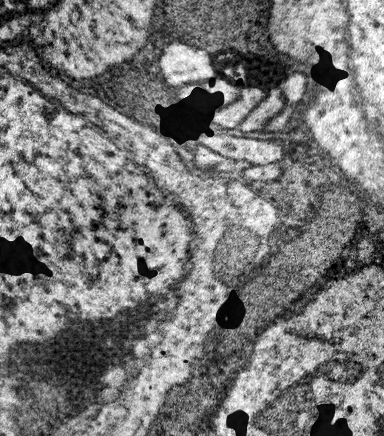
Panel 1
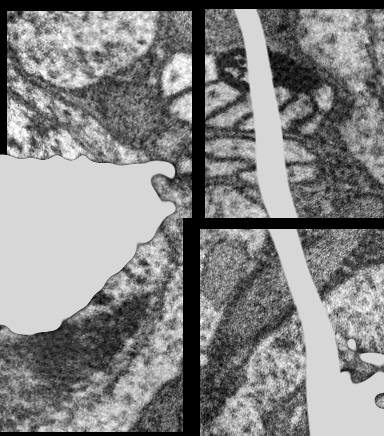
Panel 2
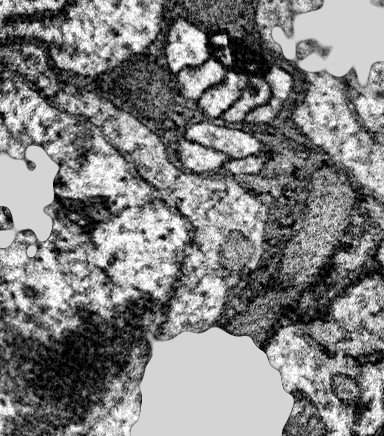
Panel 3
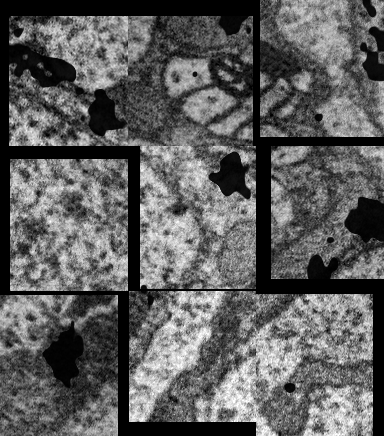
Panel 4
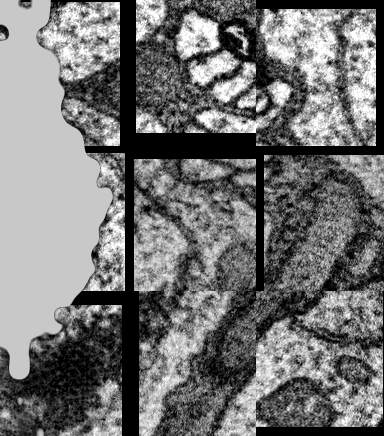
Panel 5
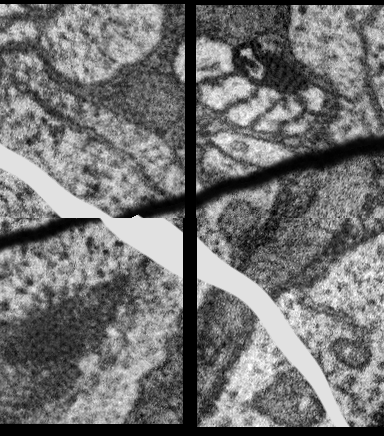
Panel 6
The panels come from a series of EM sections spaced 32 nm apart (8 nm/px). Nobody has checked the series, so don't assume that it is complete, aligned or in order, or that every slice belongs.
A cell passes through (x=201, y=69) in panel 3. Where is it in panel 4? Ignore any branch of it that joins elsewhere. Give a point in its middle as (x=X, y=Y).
(x=203, y=106)

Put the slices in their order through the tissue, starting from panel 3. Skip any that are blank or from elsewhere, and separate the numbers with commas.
3, 5, 6, 1, 2, 4

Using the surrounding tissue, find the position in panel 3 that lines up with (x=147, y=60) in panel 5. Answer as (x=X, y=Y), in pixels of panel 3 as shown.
(x=143, y=73)

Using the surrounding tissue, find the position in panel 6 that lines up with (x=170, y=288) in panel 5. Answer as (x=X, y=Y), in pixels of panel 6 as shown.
(x=138, y=260)

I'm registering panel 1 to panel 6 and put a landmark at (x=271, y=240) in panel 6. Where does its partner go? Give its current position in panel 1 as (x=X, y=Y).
(x=264, y=276)

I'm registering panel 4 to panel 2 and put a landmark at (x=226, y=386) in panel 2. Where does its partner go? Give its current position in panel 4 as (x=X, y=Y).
(x=230, y=362)

